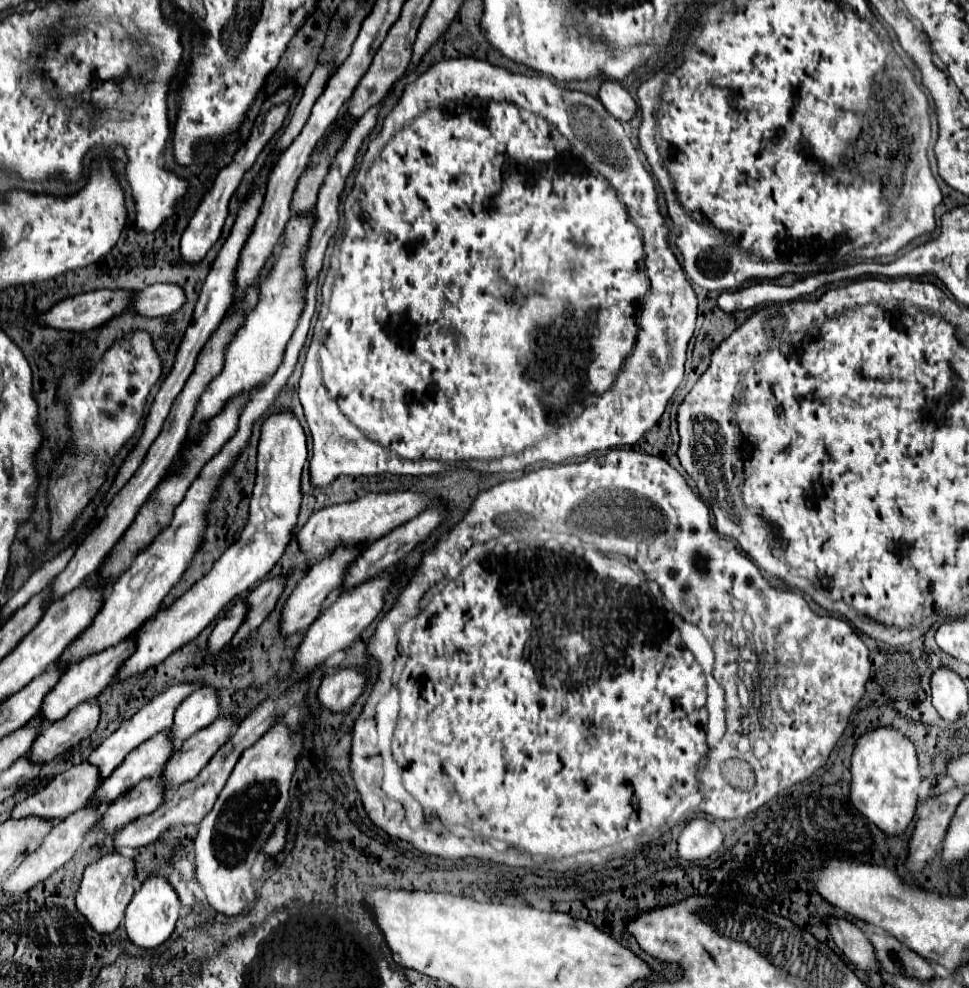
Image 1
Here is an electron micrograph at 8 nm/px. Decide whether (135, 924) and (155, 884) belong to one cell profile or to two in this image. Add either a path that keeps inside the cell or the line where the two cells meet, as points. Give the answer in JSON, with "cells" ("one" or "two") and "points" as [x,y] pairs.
{"cells":"one","points":[[143,903]]}

